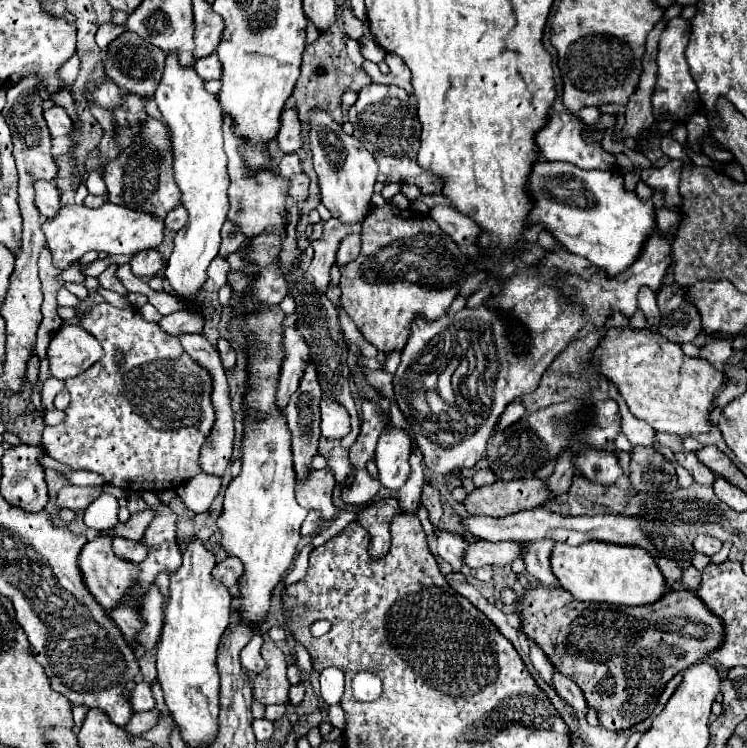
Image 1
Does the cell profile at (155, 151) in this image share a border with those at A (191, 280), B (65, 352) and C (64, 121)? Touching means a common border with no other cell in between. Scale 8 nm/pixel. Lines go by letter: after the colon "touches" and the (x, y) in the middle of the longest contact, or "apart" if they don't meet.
A: touches (172, 163)
B: apart
C: apart

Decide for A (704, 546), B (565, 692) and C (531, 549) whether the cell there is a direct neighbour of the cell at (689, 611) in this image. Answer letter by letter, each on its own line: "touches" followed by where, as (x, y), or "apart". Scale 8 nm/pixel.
A: apart
B: touches (572, 681)
C: touches (548, 585)

